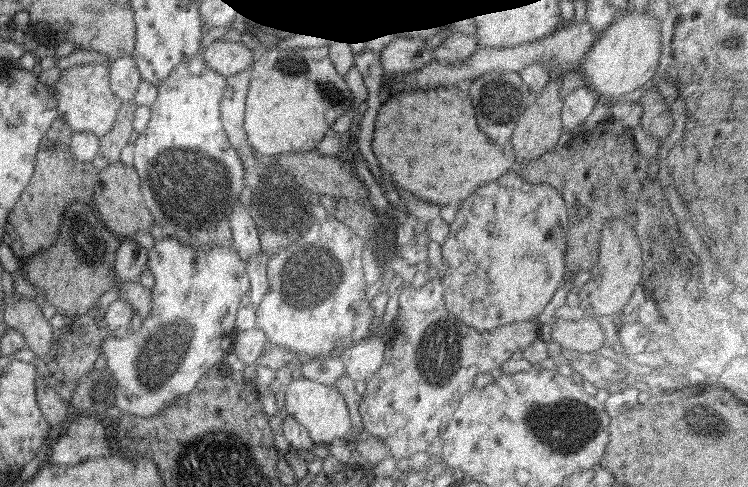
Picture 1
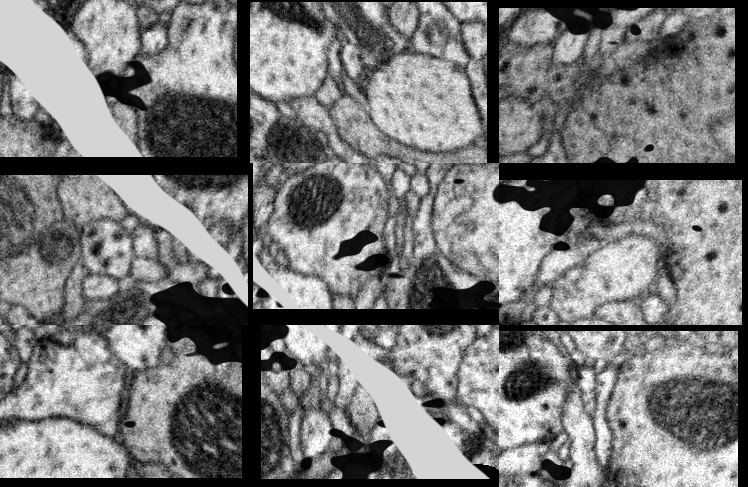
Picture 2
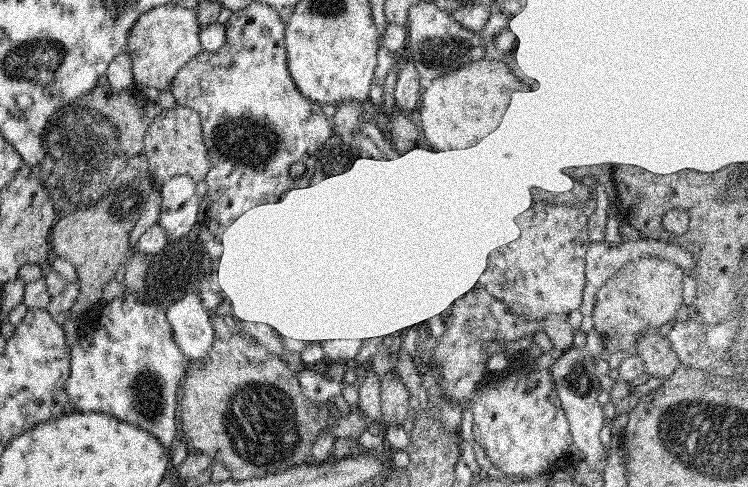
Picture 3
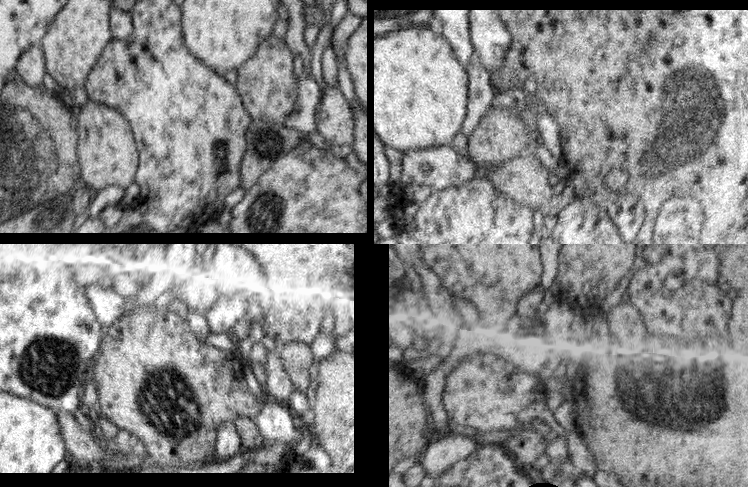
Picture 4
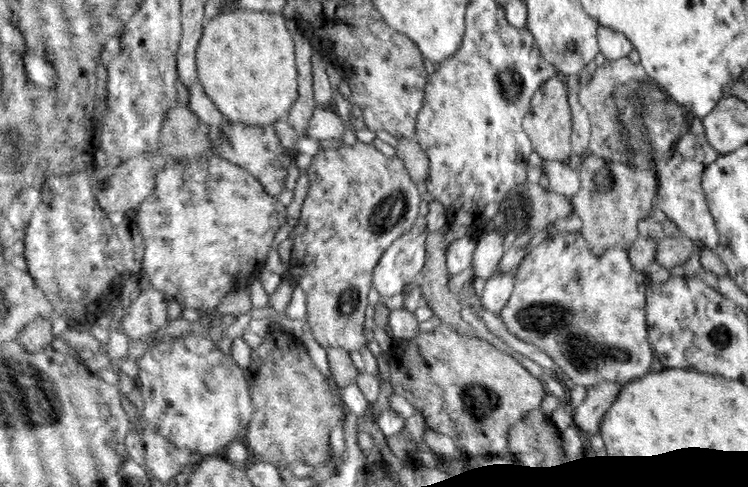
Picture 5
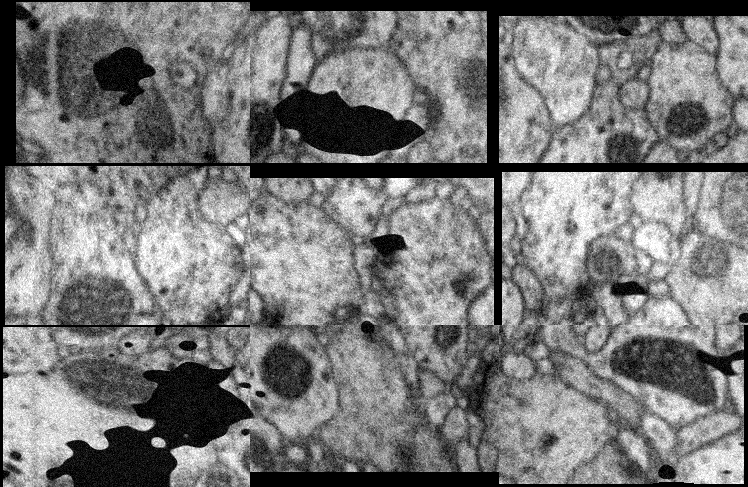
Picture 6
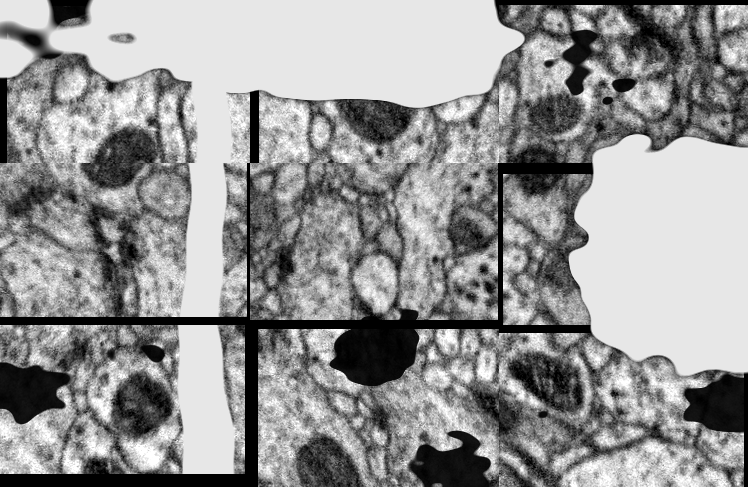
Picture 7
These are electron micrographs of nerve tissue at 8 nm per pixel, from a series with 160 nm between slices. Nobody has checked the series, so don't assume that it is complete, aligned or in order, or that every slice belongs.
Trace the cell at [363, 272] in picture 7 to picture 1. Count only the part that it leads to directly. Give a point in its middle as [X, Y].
[320, 410]

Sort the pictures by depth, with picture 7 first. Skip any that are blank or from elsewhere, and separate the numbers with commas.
7, 6, 5, 4, 3, 2, 1

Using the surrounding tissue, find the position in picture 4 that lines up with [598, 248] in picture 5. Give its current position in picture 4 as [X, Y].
[20, 278]

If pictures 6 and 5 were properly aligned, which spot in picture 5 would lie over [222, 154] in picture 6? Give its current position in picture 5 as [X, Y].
[98, 153]

